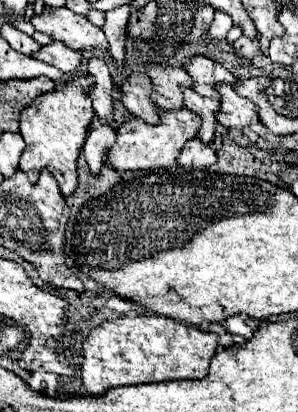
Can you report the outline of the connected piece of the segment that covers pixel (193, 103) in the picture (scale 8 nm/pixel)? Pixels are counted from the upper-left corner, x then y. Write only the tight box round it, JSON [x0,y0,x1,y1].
[183,88,219,144]

